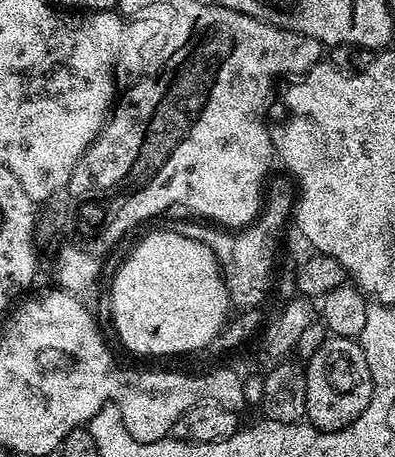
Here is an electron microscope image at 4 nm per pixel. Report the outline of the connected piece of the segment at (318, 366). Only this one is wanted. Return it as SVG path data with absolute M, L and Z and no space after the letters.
M330 335L323 346L308 357L304 369L307 382L305 415L314 428L322 432L338 432L348 424L354 424L363 410L367 410L373 397L373 379L367 358L356 339Z

